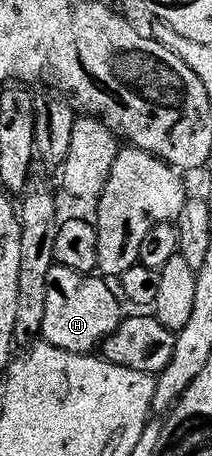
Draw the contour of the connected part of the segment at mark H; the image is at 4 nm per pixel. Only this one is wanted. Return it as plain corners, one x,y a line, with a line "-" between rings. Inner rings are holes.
59,266
52,267
50,274
46,274
46,318
43,339
64,352
95,353
104,341
114,334
114,330
118,330
122,319
121,297
114,288
112,293
112,288
107,283
111,284
96,274
75,272

